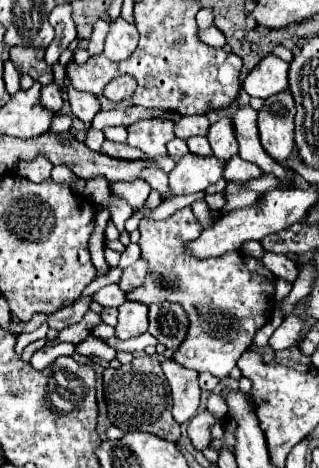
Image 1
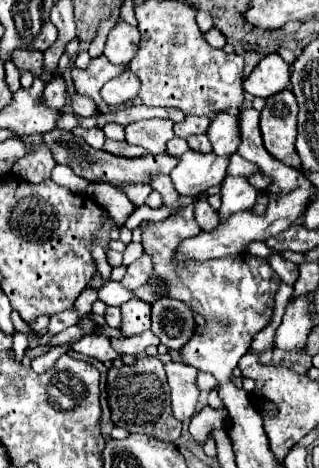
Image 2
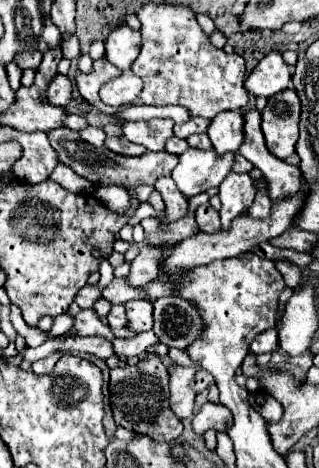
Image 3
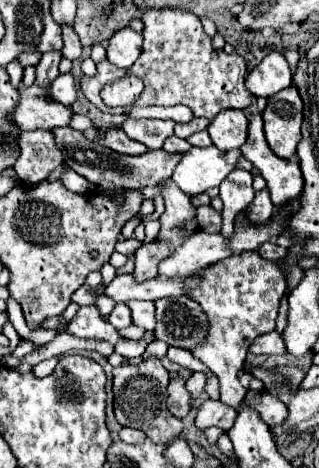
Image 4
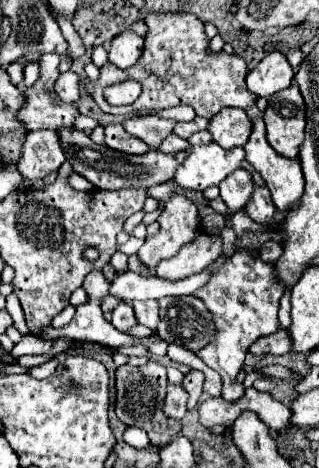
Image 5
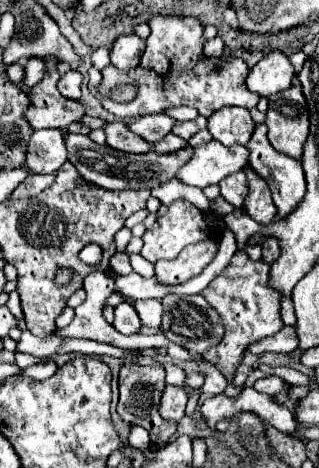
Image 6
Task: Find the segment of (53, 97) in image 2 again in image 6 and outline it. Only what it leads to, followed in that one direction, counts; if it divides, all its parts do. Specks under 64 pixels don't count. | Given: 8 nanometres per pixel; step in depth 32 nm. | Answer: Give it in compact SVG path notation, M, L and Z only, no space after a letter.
M68 70L64 76L60 76L56 88L66 100L80 100L80 84L82 84L82 74L76 70Z

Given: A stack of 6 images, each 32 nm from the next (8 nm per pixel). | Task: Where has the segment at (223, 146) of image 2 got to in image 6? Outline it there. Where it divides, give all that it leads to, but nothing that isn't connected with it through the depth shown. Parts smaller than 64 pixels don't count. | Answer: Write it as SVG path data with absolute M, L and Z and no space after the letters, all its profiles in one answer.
M228 106L222 108L220 112L214 112L208 118L208 130L214 140L218 140L224 146L234 146L234 144L246 144L252 136L254 120L244 108Z

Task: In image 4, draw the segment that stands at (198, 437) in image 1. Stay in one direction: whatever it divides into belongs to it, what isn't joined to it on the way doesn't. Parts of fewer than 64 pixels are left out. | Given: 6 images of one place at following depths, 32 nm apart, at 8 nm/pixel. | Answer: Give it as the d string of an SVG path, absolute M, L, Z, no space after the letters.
M206 400L200 408L198 408L198 416L196 416L196 428L198 430L206 430L212 426L218 426L220 430L228 432L234 424L236 412L232 408L228 408L226 404L222 404L220 400Z

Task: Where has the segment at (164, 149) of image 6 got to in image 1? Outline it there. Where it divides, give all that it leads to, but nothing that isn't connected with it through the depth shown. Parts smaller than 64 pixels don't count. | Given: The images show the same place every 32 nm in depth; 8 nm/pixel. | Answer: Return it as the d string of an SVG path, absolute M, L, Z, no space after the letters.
M174 138L168 142L168 156L174 158L174 160L180 160L184 154L188 154L188 146L184 140L180 138Z

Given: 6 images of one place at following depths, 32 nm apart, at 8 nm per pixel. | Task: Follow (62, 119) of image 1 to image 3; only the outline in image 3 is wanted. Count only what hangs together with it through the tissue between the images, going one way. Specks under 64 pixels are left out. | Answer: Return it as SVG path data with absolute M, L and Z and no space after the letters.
M68 114L68 116L64 118L62 126L72 128L72 130L82 130L82 128L86 128L86 118L80 116L80 114Z

